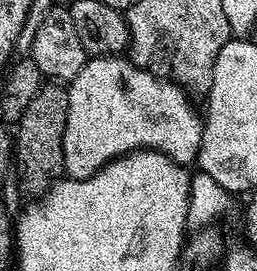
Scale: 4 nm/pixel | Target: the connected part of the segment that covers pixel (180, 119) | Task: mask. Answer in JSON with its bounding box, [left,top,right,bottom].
[61,55,205,180]

